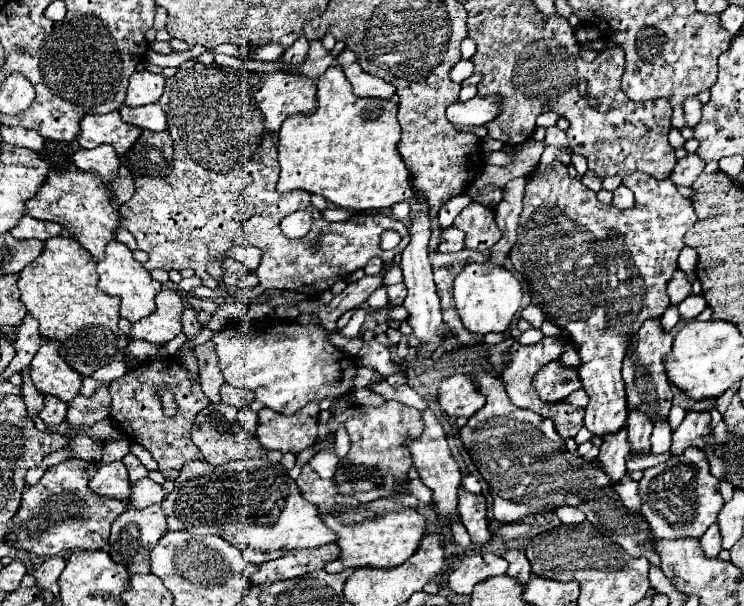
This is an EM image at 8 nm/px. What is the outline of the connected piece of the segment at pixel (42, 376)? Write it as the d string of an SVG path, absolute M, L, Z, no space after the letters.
M44 342L30 362L30 376L42 394L52 394L70 402L80 394L82 376L58 356L58 342Z

